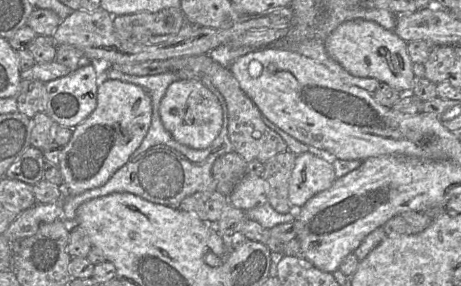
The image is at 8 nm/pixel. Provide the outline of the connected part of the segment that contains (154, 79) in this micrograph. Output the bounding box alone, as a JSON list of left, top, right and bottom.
[108,66,180,109]

